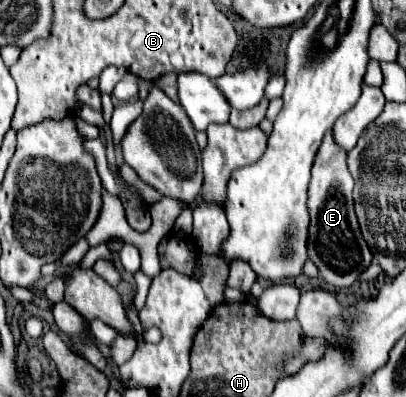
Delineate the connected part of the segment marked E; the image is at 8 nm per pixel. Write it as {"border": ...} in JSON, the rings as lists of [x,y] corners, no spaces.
{"border":[[[328,132],[316,154],[308,186],[308,208],[310,208],[308,258],[318,266],[320,276],[334,286],[352,286],[372,260],[372,252],[360,234],[358,220],[354,214],[352,188],[354,180],[346,166],[346,152],[334,144],[332,132]]]}

